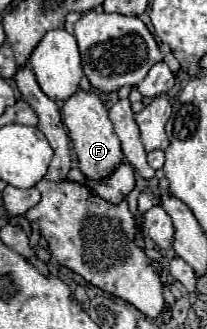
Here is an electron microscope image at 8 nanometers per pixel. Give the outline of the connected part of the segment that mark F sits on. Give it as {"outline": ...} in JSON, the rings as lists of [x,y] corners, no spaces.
{"outline":[[[78,89],[70,99],[64,101],[64,105],[62,105],[62,121],[66,123],[68,135],[70,135],[72,143],[74,143],[78,163],[80,163],[80,171],[88,179],[102,179],[102,177],[110,175],[116,165],[120,165],[120,161],[122,161],[120,141],[118,141],[118,137],[114,133],[114,127],[112,127],[110,119],[108,119],[108,109],[102,103],[98,93]]]}

